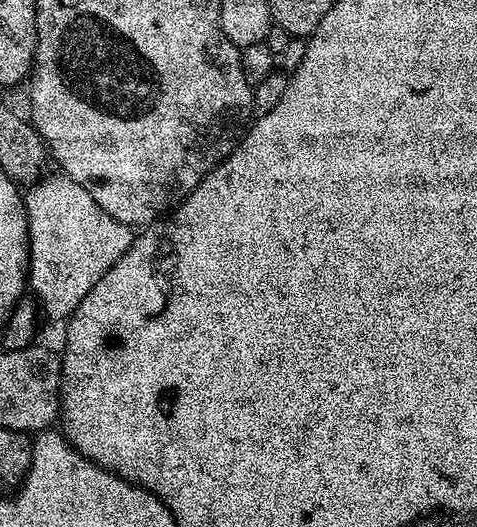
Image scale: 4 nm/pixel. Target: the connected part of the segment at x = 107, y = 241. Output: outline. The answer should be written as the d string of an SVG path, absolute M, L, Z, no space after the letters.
M54 173L54 176L48 177L49 175L39 178L36 182L33 182L25 192L24 195L24 207L27 211L27 223L28 223L28 266L29 266L29 290L31 294L37 299L39 306L44 309L50 317L61 317L66 319L72 315L74 310L77 309L78 303L82 301L90 293L90 289L94 287L103 275L126 253L129 247L132 245L134 240L133 230L124 224L118 223L113 219L112 216L106 214L102 207L99 207L98 203L94 202L93 196L90 195L84 187L74 183L72 179L66 177L61 173Z

